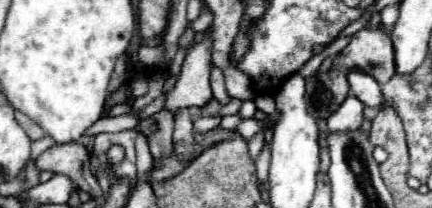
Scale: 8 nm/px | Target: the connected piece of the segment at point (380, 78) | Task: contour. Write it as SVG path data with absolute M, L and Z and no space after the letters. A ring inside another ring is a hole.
M385 27L363 29L351 37L351 43L339 53L333 63L341 69L365 69L377 83L387 83L395 73L395 51Z

